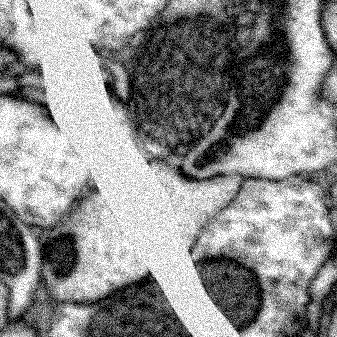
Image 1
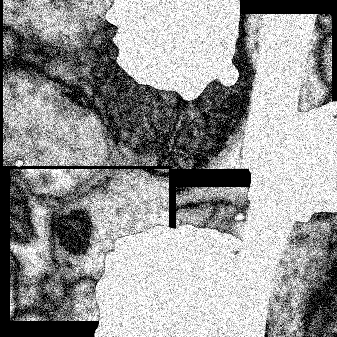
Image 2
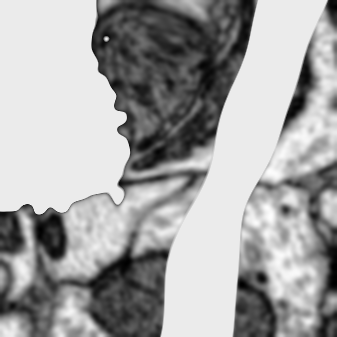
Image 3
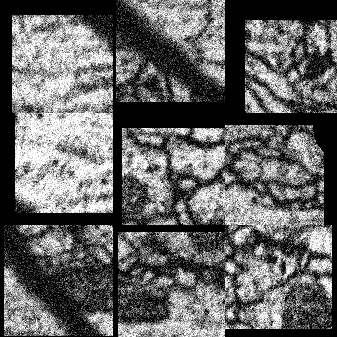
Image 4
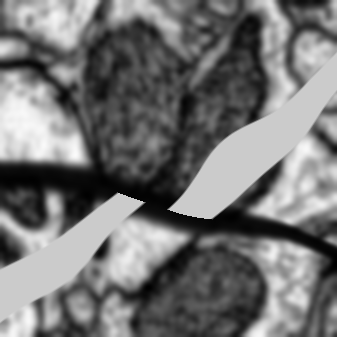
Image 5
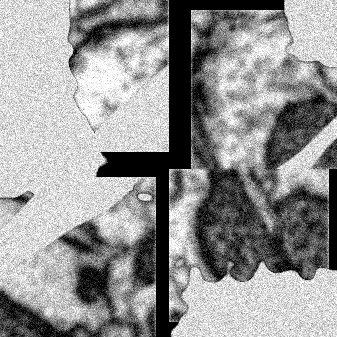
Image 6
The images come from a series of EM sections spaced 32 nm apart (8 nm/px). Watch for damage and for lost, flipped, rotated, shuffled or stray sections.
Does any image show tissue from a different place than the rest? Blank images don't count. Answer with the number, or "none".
4

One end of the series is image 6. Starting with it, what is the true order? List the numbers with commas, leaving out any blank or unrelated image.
6, 5, 2, 3, 1

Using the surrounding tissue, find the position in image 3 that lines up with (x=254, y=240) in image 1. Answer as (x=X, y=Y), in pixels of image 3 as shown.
(x=256, y=253)

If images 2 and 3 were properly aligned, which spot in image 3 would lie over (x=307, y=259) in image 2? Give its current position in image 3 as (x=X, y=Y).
(x=299, y=235)

